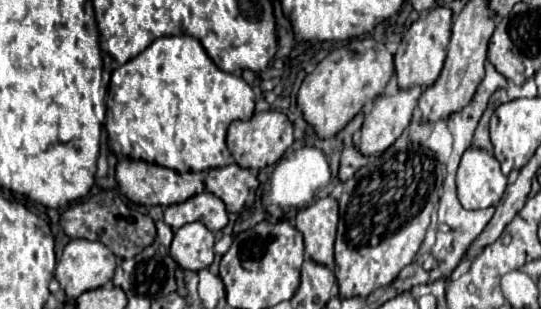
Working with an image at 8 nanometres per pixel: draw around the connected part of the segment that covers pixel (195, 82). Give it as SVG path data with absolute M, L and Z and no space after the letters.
M163 36L111 74L105 128L113 152L177 172L203 172L229 164L231 154L225 144L227 128L235 120L249 120L253 112L255 94L251 86L243 78L217 68L199 40L191 36Z

